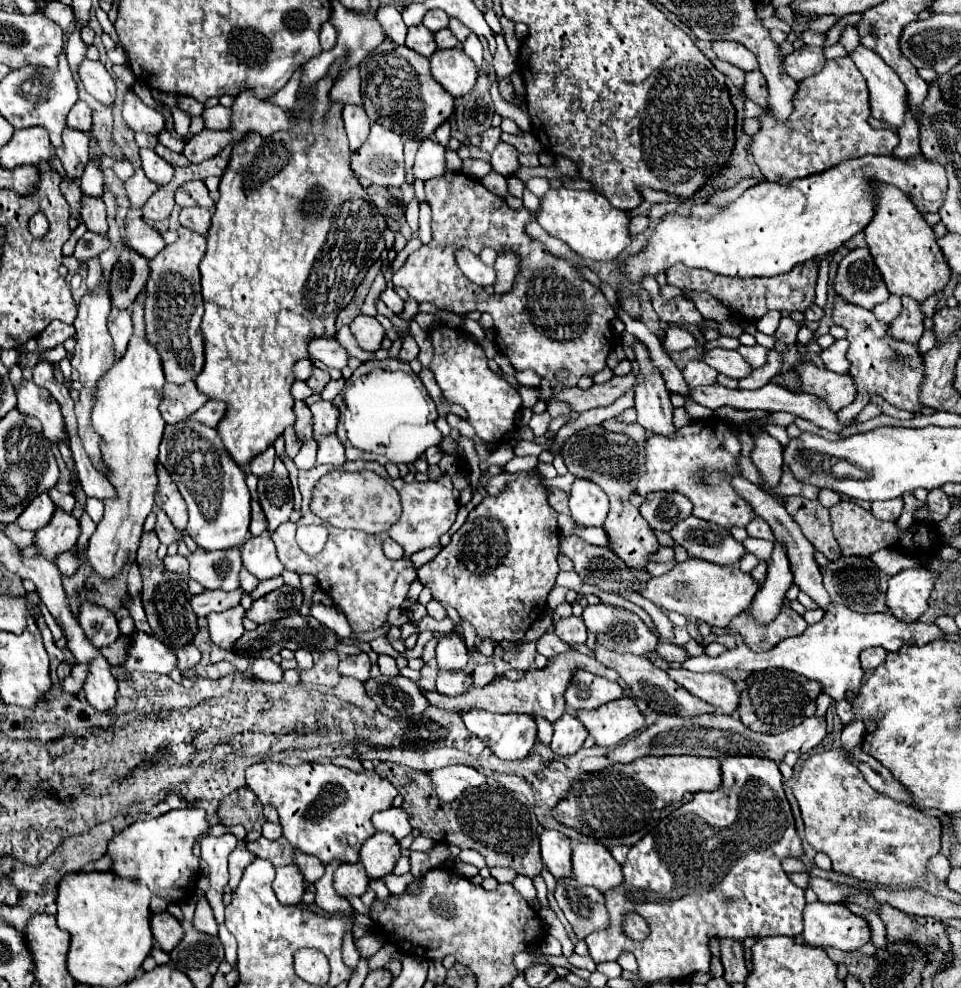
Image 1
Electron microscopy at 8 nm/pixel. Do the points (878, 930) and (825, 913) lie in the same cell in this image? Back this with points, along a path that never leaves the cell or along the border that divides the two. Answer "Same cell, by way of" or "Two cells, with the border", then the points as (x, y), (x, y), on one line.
Two cells, with the border (843, 904), (849, 907), (855, 914), (861, 915), (868, 921), (871, 927), (871, 942)

